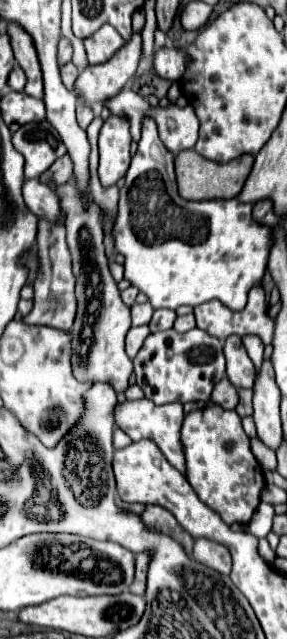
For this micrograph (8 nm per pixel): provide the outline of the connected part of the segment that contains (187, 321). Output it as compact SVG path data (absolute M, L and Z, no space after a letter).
M183 315L183 317L177 317L177 321L175 321L175 331L179 331L179 333L187 333L187 331L191 331L195 327L195 315Z

